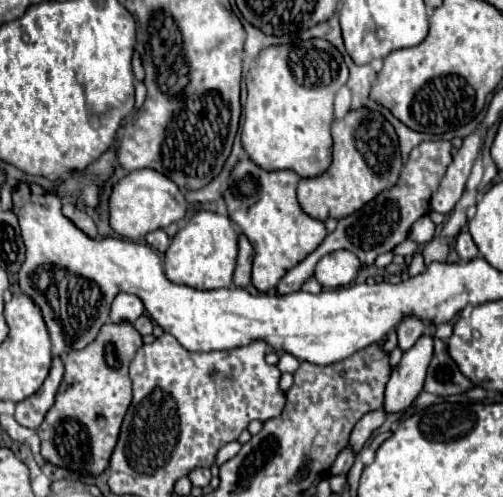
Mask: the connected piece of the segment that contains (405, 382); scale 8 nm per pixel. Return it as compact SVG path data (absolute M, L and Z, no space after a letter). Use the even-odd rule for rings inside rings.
M421 337L409 351L403 353L401 363L393 369L385 389L385 413L405 411L423 389L425 371L433 355L433 339Z

